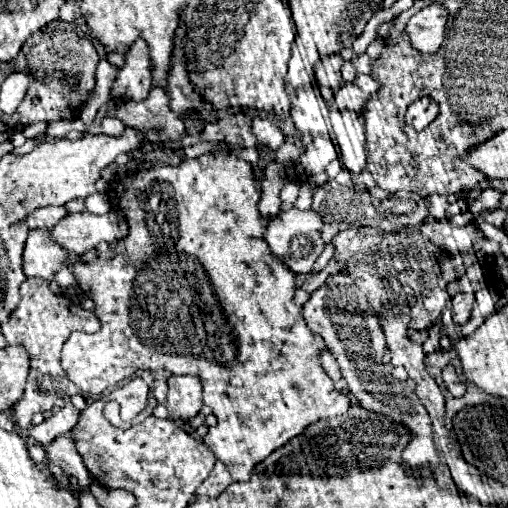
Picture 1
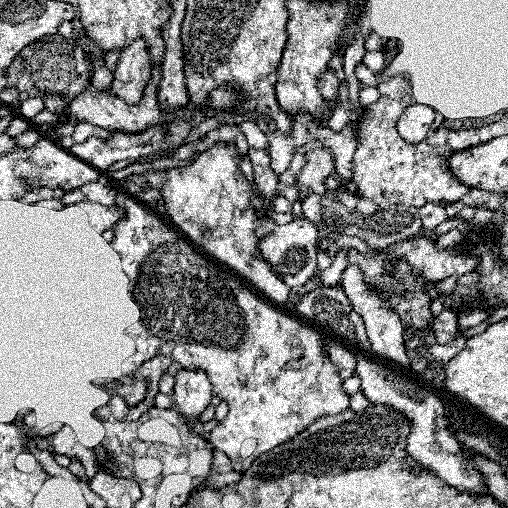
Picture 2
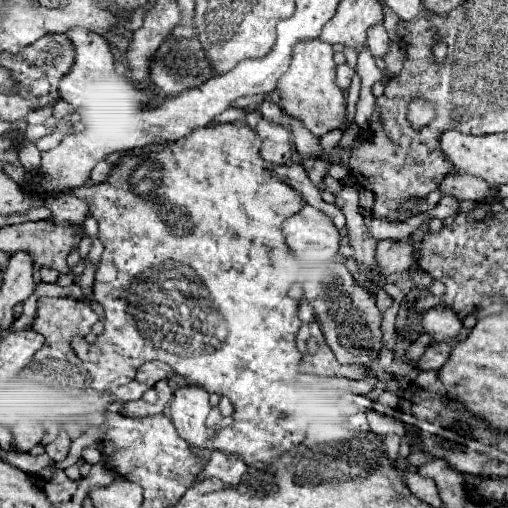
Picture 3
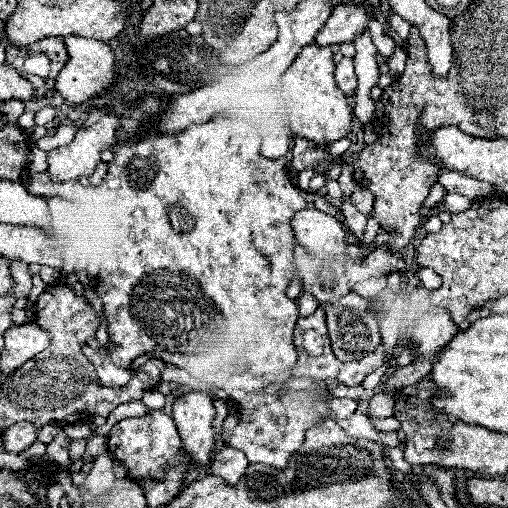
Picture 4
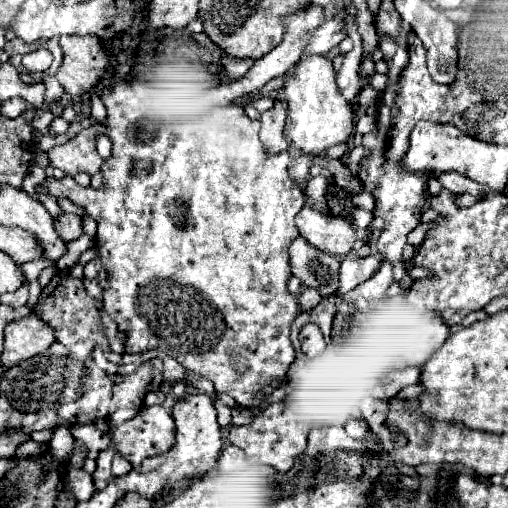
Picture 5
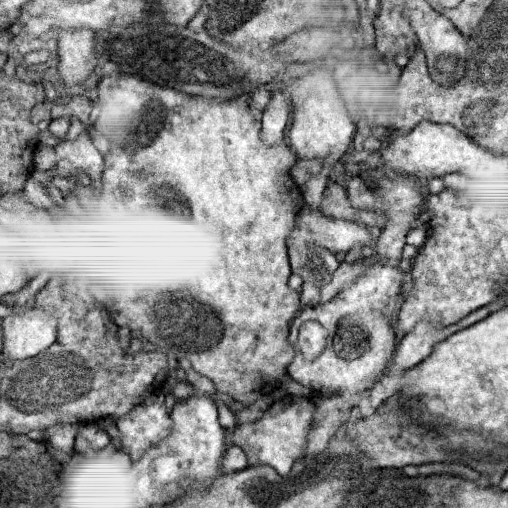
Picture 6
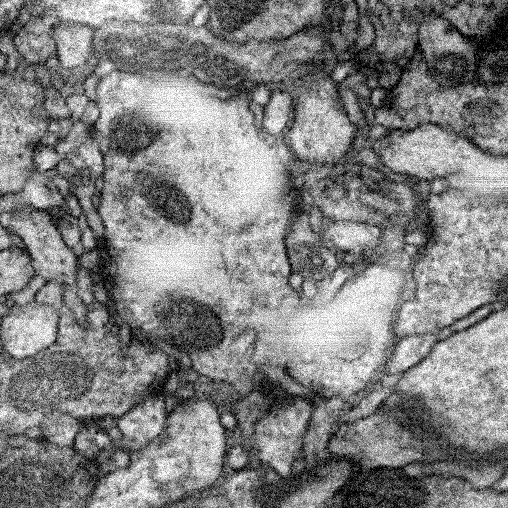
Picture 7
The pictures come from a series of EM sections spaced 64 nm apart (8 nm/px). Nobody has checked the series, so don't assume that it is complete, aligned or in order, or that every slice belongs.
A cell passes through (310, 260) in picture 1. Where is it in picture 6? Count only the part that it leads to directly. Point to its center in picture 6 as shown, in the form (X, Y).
(340, 236)

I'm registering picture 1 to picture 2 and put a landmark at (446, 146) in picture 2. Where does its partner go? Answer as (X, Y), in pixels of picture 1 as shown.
(452, 137)

